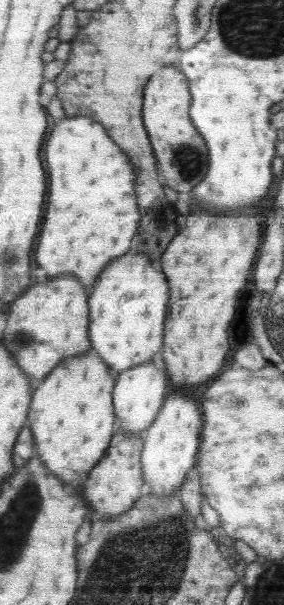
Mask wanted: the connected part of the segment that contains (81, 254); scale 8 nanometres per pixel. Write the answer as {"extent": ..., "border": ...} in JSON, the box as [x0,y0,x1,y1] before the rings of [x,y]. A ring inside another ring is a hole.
{"extent":[36,117,140,288],"border":[[[72,117],[72,119],[64,119],[60,124],[55,125],[54,130],[50,133],[48,141],[46,141],[46,159],[48,162],[48,175],[50,175],[50,185],[48,185],[48,205],[46,205],[46,215],[44,215],[44,229],[40,231],[40,239],[36,245],[36,263],[46,271],[49,279],[54,279],[56,275],[62,273],[70,273],[74,275],[82,285],[91,288],[100,273],[104,271],[106,265],[112,260],[118,259],[120,255],[124,255],[130,249],[130,241],[137,233],[140,223],[140,211],[136,206],[136,169],[132,167],[132,161],[129,161],[126,155],[120,153],[120,147],[106,135],[106,130],[101,124],[90,121],[88,117]]]}

